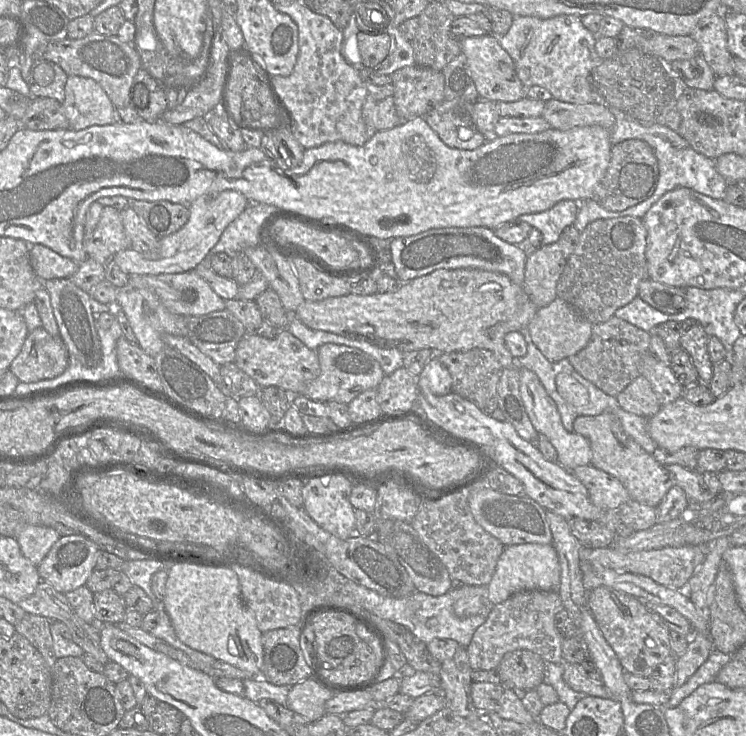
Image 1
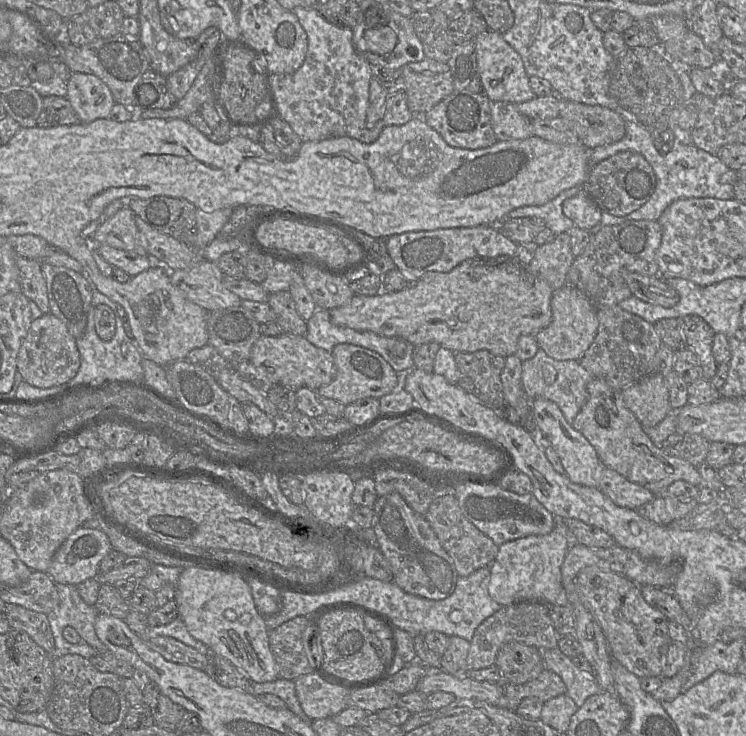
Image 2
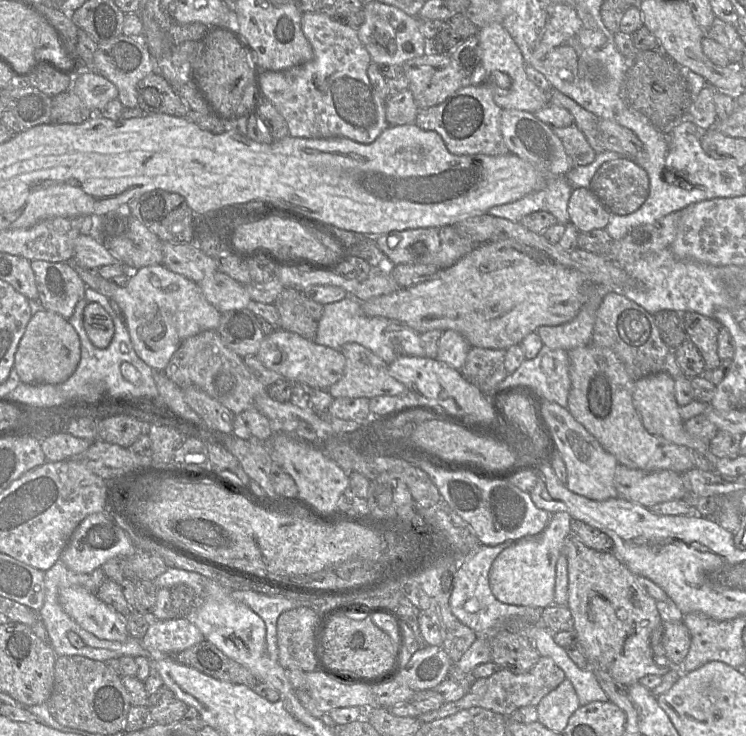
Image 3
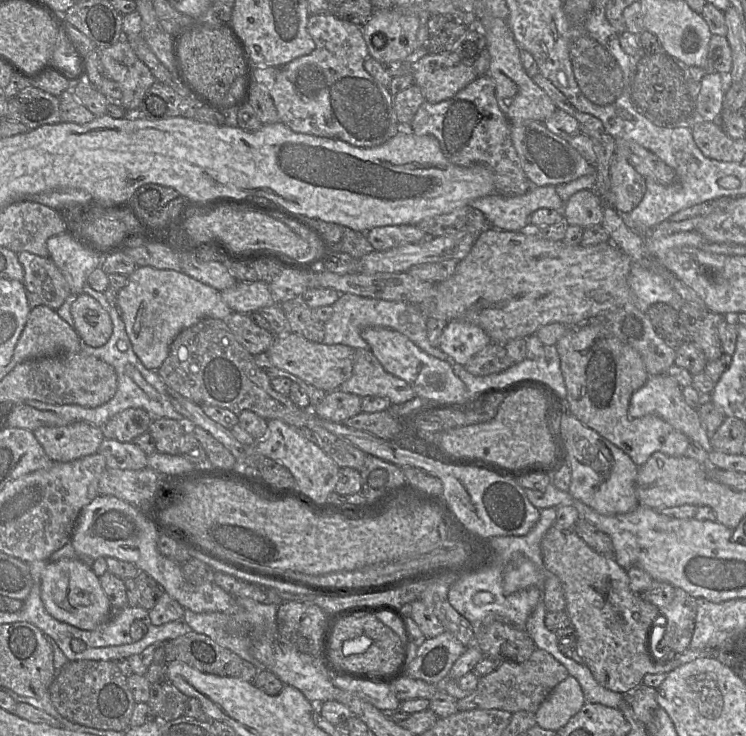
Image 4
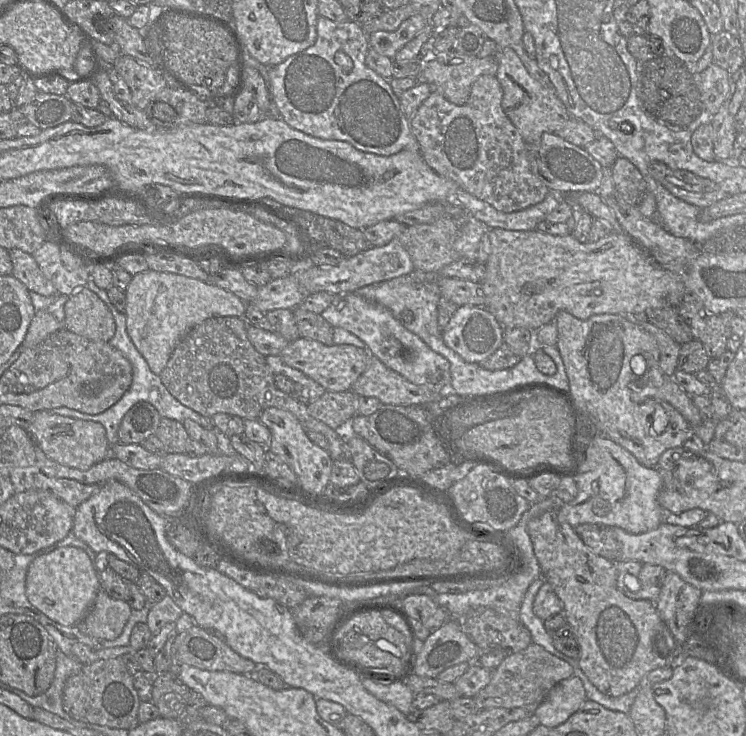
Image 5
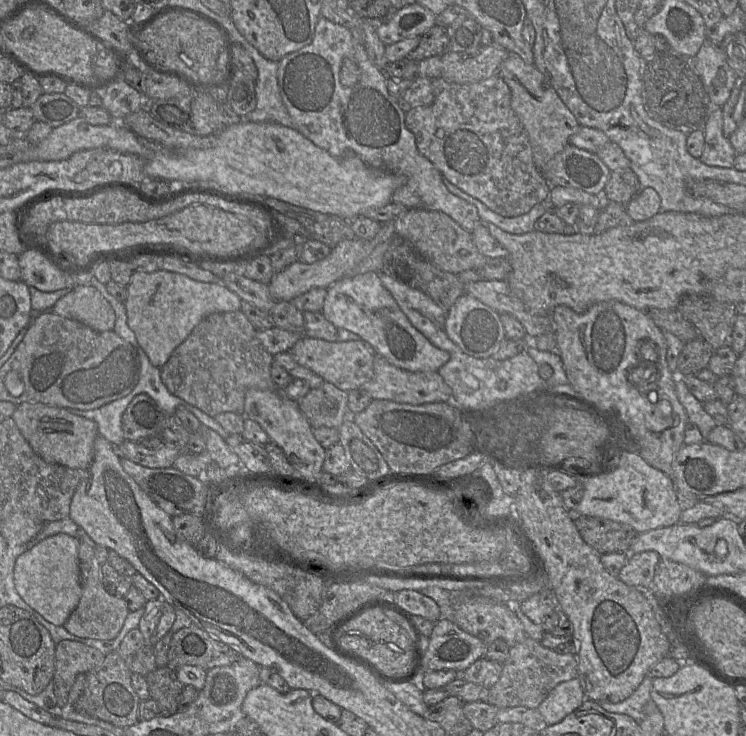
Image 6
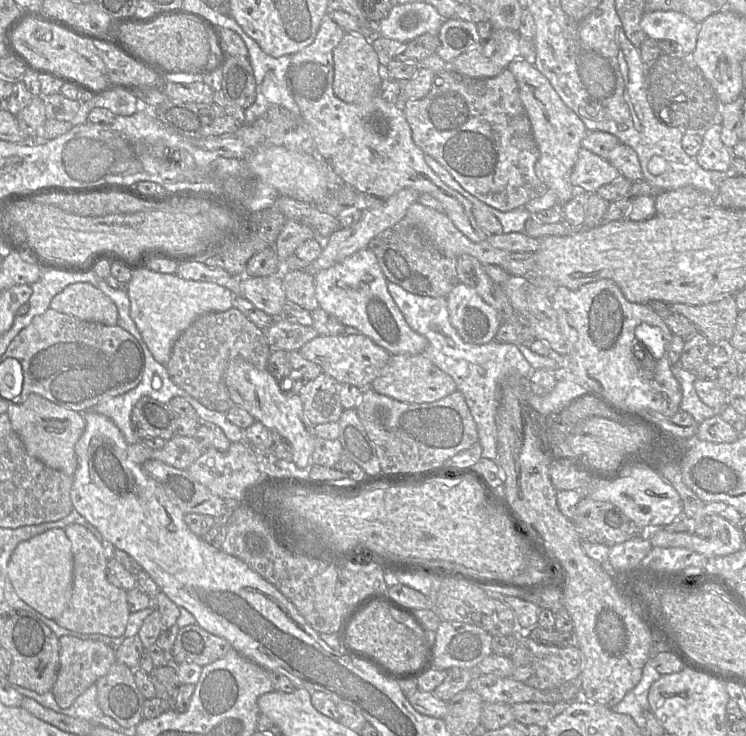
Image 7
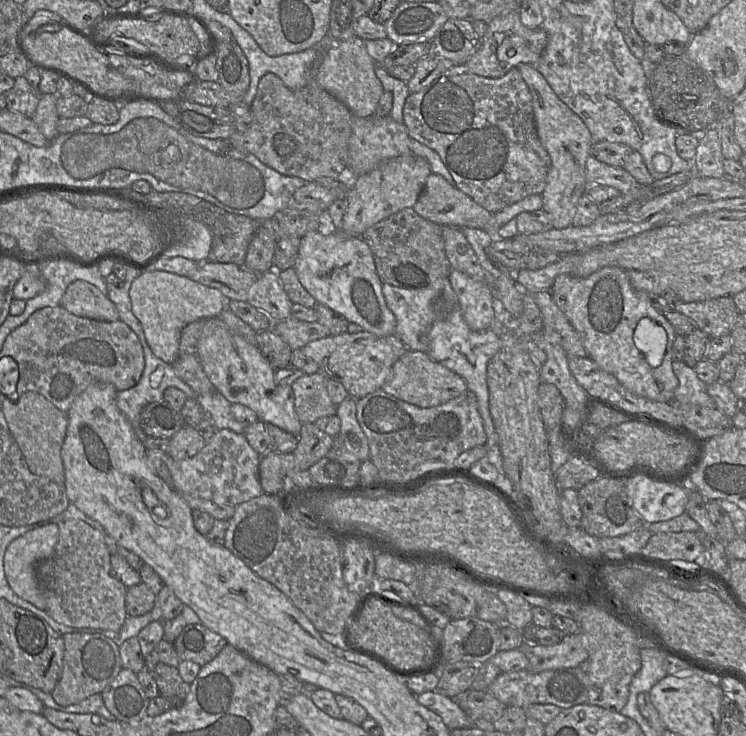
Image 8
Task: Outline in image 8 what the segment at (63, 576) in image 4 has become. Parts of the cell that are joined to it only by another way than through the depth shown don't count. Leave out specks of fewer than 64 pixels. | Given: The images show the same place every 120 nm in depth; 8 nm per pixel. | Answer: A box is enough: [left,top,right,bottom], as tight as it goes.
[4,523,59,610]

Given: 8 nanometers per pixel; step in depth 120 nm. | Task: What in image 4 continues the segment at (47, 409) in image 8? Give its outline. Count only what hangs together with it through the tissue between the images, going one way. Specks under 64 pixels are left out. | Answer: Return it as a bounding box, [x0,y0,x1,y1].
[34,421,105,462]

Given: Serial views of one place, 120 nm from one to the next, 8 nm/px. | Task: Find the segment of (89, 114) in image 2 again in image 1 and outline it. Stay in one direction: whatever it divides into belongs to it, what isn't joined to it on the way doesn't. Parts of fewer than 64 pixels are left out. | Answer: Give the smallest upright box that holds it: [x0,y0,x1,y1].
[62,76,114,130]

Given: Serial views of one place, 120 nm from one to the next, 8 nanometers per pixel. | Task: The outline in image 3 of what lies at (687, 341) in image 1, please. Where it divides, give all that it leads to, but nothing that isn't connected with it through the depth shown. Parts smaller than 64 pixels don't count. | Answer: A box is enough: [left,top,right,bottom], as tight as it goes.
[682,312,721,370]

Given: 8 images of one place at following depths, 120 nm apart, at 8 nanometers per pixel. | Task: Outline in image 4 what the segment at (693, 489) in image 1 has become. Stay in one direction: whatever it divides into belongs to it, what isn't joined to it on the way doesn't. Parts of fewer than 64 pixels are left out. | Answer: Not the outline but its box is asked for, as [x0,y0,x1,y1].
[556,321,690,467]

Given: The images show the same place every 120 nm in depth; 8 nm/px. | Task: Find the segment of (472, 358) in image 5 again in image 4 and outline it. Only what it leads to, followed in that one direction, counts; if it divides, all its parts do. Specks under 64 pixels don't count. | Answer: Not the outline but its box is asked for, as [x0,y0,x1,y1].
[438,320,491,366]

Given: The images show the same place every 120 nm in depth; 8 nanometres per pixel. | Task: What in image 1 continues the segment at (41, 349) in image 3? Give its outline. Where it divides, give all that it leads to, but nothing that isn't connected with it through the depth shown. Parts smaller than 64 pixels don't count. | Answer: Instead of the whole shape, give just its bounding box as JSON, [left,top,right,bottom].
[9,326,69,383]

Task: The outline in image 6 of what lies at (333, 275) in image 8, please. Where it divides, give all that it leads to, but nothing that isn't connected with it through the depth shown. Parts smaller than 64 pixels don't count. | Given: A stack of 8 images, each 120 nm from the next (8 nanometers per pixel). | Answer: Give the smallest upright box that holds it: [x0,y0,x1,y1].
[323,272,447,372]

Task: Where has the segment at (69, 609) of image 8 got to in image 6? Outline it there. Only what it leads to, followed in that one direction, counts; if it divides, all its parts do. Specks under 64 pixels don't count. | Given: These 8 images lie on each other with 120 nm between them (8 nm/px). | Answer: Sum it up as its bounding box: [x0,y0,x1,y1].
[63,541,130,640]

